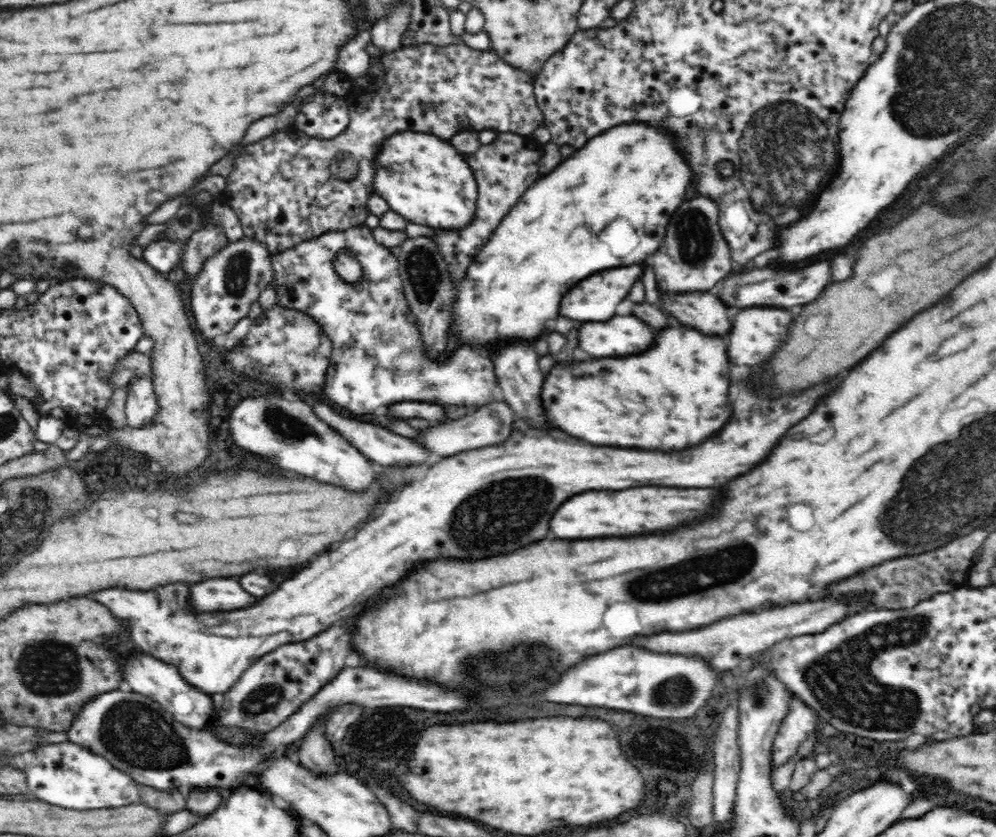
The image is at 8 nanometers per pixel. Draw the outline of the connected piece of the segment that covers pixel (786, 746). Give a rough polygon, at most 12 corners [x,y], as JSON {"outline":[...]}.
{"outline":[[795,696],[772,744],[772,769],[815,732],[816,716]]}

